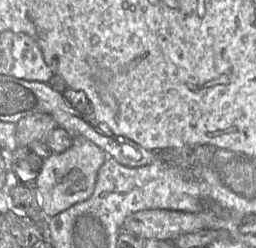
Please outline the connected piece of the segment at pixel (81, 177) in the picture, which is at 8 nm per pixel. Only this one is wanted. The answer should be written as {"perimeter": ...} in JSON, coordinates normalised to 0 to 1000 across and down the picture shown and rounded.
{"perimeter":[[[289,548],[285,581],[258,609],[168,641],[141,766],[172,875],[207,875],[344,802],[367,774],[383,690],[414,641],[418,621],[387,589],[320,548]]]}

